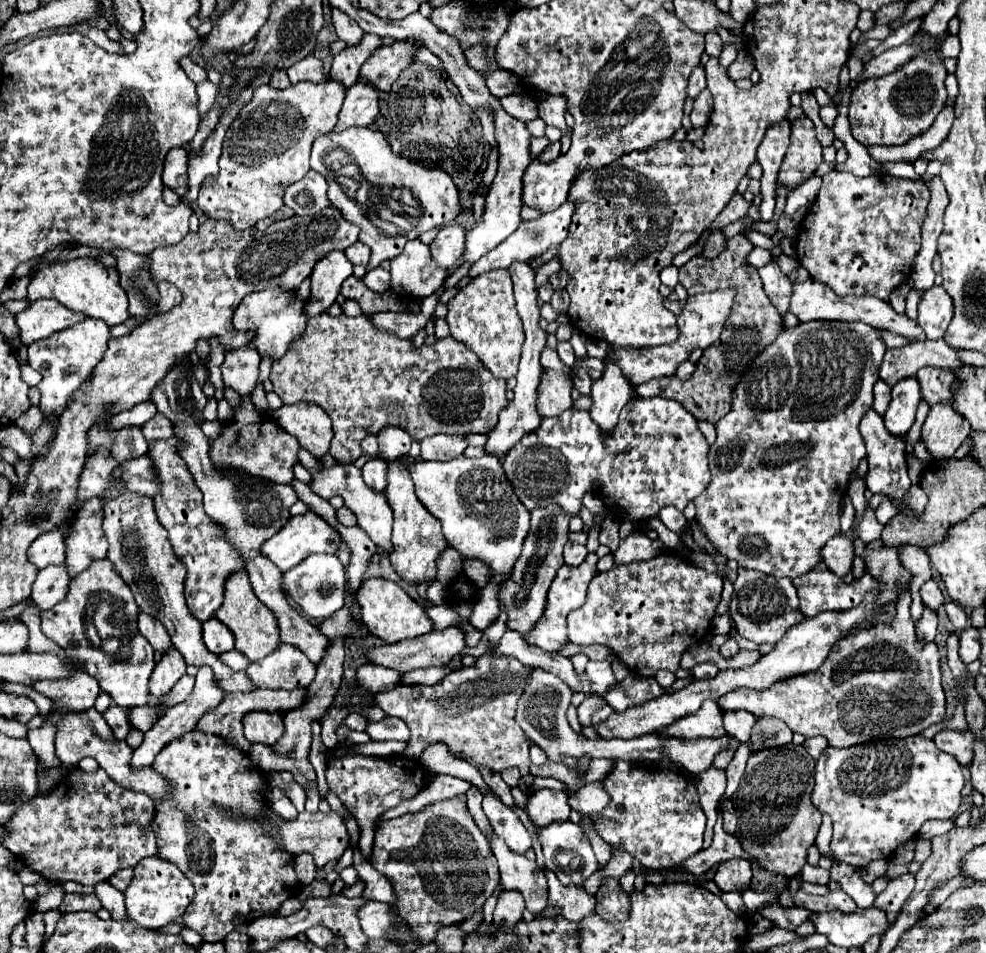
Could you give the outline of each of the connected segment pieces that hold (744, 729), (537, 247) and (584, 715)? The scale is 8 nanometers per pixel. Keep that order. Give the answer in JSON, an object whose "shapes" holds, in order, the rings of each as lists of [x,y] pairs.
{"shapes":[[[[724,711],[724,729],[740,743],[746,743],[746,739],[750,739],[750,729],[754,721],[756,717],[748,711]]],[[[566,201],[562,207],[558,207],[552,213],[544,213],[538,219],[532,219],[532,221],[522,221],[520,227],[506,241],[502,241],[492,253],[486,253],[480,261],[476,261],[472,265],[470,277],[476,277],[478,273],[484,273],[484,271],[490,271],[490,269],[498,269],[498,267],[508,269],[514,261],[530,261],[530,259],[540,257],[542,253],[546,253],[550,247],[560,245],[566,239],[566,235],[568,235],[568,225],[570,225],[572,213],[574,213],[574,205],[570,201]]],[[[594,695],[586,697],[577,708],[578,720],[582,723],[582,727],[588,727],[588,725],[590,725],[590,719],[592,719],[592,713],[594,713],[596,709],[604,707],[604,705],[606,705],[606,701],[600,699],[600,697],[594,697]]]]}

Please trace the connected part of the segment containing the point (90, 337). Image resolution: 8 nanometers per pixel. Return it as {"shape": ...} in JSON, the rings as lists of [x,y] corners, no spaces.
{"shape":[[[88,317],[80,323],[76,323],[74,327],[62,329],[46,339],[40,339],[40,341],[34,341],[32,345],[28,345],[28,365],[42,375],[42,381],[38,383],[38,389],[42,393],[42,399],[38,405],[42,411],[42,423],[40,423],[38,431],[32,435],[32,453],[34,455],[38,455],[40,449],[52,441],[52,437],[56,433],[54,419],[62,417],[74,391],[88,379],[88,375],[96,367],[98,359],[102,359],[108,339],[110,339],[110,327],[102,319]]]}

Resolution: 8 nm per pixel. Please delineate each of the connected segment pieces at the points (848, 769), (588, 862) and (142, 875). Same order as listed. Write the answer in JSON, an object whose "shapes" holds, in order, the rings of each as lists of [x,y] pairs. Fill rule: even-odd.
{"shapes":[[[[914,735],[906,739],[886,739],[846,749],[826,747],[816,761],[814,781],[816,785],[812,791],[812,803],[818,807],[818,811],[828,813],[834,821],[834,837],[830,843],[832,857],[836,861],[846,861],[852,867],[862,869],[874,859],[892,857],[898,845],[918,835],[924,821],[952,819],[960,807],[964,773],[956,757],[940,751],[932,739]]],[[[566,821],[566,823],[552,823],[546,829],[540,829],[542,851],[546,857],[546,869],[554,871],[562,885],[576,885],[580,887],[594,871],[598,871],[598,859],[592,853],[592,845],[586,839],[580,825]]],[[[158,855],[144,857],[142,863],[134,867],[134,877],[130,887],[126,889],[126,911],[132,921],[142,927],[164,927],[172,919],[184,915],[188,903],[194,899],[194,885],[190,879],[178,869],[176,863],[166,861]]]]}

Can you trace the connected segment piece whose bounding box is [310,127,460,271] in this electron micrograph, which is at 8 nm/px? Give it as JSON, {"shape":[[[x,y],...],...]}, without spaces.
{"shape":[[[350,127],[342,133],[330,133],[322,139],[314,141],[310,165],[314,171],[326,177],[328,183],[328,199],[330,203],[350,219],[350,223],[360,227],[360,241],[370,247],[370,261],[366,265],[366,271],[372,271],[380,267],[382,261],[394,259],[402,251],[402,243],[408,239],[420,237],[424,231],[432,227],[444,227],[450,221],[456,219],[460,211],[458,201],[458,189],[452,181],[452,177],[442,169],[428,169],[420,163],[412,163],[408,159],[402,159],[392,153],[386,137],[380,131],[372,131],[370,127]]]}

